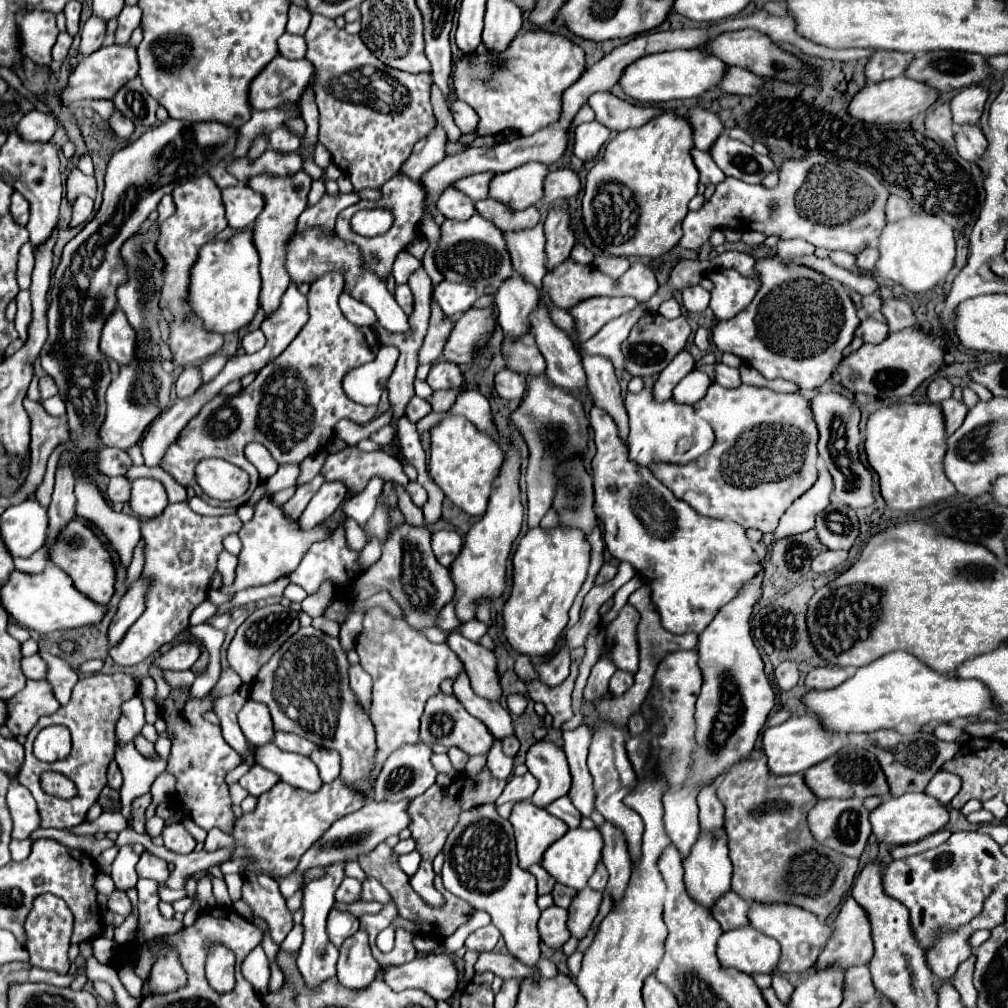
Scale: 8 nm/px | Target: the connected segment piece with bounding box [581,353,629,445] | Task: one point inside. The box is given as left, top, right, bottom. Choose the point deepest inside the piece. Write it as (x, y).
(603, 384)

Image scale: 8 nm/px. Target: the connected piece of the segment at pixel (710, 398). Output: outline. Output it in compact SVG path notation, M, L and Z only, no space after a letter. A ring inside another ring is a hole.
M711 383L705 397L693 403L697 413L709 421L715 431L715 443L709 453L697 457L689 465L649 465L651 473L681 501L687 501L703 517L731 519L743 529L759 529L773 533L781 515L817 481L817 425L809 403L799 393L775 393L767 387L739 385L725 389Z

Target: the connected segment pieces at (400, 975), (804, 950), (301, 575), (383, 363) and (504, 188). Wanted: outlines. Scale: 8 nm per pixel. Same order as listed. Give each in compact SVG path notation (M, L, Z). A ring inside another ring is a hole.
M423 953L385 973L385 981L393 991L423 989L437 1001L449 999L455 993L457 977L459 969L451 953Z
M751 901L749 923L755 929L759 929L761 933L777 939L777 943L781 945L781 957L777 963L777 969L781 973L803 973L803 971L811 969L815 965L821 949L825 949L825 945L833 933L833 925L827 925L817 915L813 915L797 905L785 905L785 903Z
M339 523L337 529L333 529L327 539L317 541L317 543L313 543L313 545L309 547L309 551L307 551L305 557L303 557L303 561L301 561L299 567L289 575L289 579L291 579L291 583L303 587L307 593L315 593L321 583L329 581L329 583L337 589L337 593L339 593L339 581L345 581L345 571L347 571L347 575L351 577L351 583L355 583L355 581L363 575L365 567L359 563L359 551L353 551L353 549L347 547L345 527L343 527L343 523Z
M393 345L381 347L375 361L345 373L343 381L345 395L361 405L377 405L385 389L385 383L393 373L395 361L397 361L397 347Z
M525 163L509 173L499 173L491 181L489 197L503 201L511 209L527 209L543 197L543 181L549 175L549 165Z

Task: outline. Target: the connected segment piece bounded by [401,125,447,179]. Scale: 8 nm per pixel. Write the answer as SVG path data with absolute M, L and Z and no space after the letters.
M437 125L429 137L421 139L413 147L409 161L405 161L405 165L401 165L401 173L405 173L407 177L413 177L413 179L421 179L421 175L429 167L433 167L437 161L441 161L445 157L445 141L447 141L447 133L443 131L441 125Z

